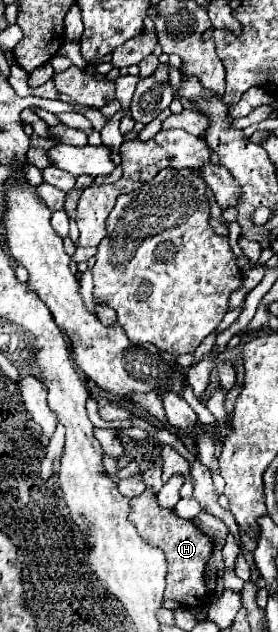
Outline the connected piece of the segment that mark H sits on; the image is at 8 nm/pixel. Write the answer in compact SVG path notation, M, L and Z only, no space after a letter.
M144 492L142 496L134 498L130 502L130 522L136 526L138 534L150 544L160 548L166 554L166 562L168 562L168 576L166 576L166 590L164 590L164 598L176 600L180 604L184 604L186 608L198 608L202 606L208 588L206 588L206 564L210 560L214 542L194 526L192 520L184 520L178 518L174 514L174 510L164 510L158 506L158 500L152 492Z

